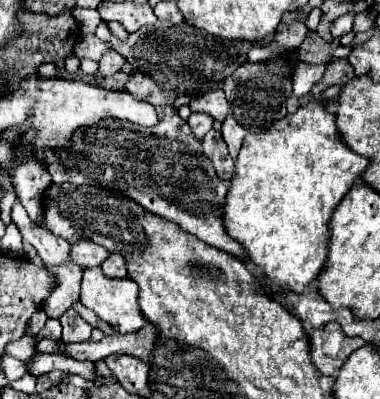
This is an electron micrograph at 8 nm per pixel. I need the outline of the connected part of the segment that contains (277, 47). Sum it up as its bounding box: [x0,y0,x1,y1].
[247,21,307,63]

